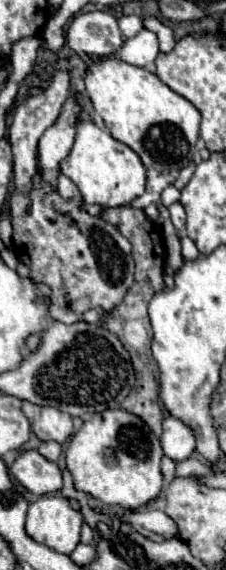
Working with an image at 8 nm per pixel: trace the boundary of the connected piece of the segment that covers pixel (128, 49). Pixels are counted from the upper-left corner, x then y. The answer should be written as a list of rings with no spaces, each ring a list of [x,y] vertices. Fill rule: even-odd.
[[[142,29],[136,37],[126,39],[120,53],[112,55],[112,57],[122,59],[122,61],[142,67],[142,69],[152,69],[156,55],[158,55],[158,37],[152,31]]]

